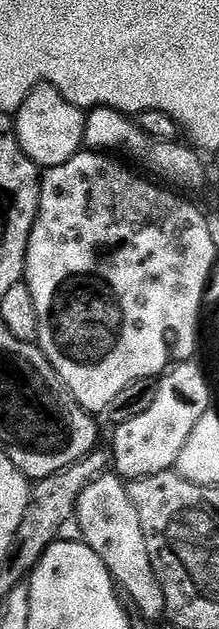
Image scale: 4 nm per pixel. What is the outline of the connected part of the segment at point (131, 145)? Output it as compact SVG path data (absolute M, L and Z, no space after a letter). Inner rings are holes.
M96 107L86 112L86 123L84 125L84 144L88 148L100 153L119 153L115 151L132 151L139 155L139 159L147 167L160 171L168 184L179 187L199 187L203 183L203 163L198 159L190 146L182 147L182 142L156 143L147 138L138 126L122 111L114 111L108 107ZM171 182L171 183L170 183ZM179 186L179 187L178 187Z

